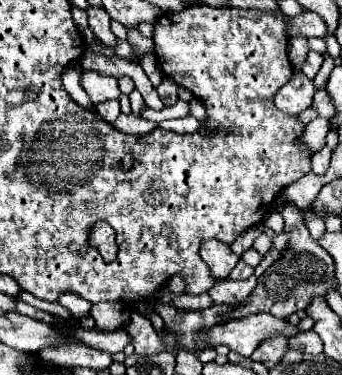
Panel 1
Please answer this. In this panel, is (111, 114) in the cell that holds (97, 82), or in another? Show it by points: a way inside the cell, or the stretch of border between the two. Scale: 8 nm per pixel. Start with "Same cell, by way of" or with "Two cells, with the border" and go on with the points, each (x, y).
Two cells, with the border (94, 106), (99, 105), (99, 103), (104, 103), (108, 100), (119, 100)

